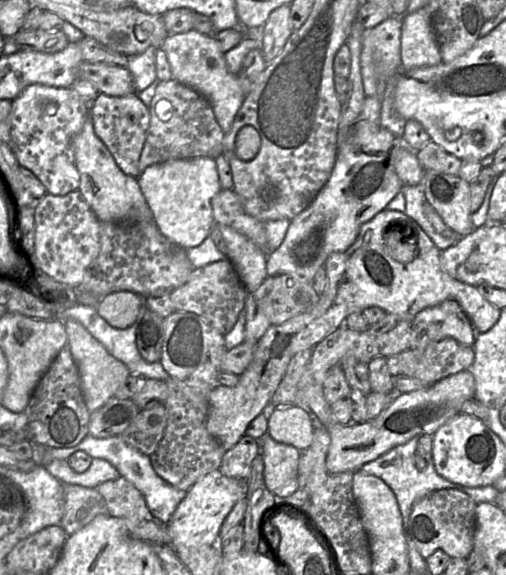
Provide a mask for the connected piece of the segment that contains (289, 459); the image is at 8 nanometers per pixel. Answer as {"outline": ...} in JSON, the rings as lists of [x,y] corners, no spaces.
{"outline":[[[263,435],[264,478],[277,499],[286,498],[300,488],[298,466],[301,451]]]}

